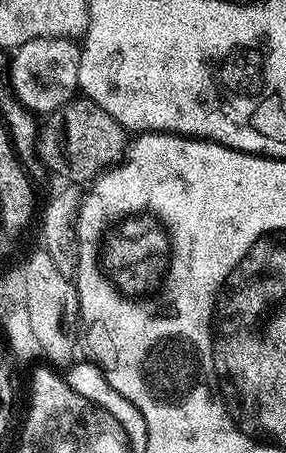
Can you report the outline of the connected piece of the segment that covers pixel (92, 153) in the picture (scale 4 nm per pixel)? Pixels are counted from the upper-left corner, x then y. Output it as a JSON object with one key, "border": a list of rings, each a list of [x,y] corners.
{"border":[[[75,96],[62,107],[62,154],[66,157],[66,174],[71,183],[89,184],[106,171],[119,165],[125,159],[128,149],[128,132],[120,125],[105,106],[96,104],[94,99],[85,96]]]}

